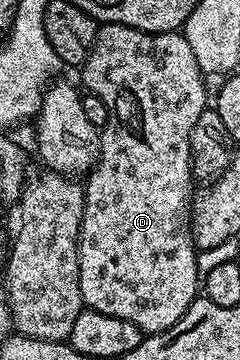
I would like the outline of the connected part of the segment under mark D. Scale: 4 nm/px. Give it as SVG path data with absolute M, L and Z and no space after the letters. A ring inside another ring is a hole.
M106 22L98 25L95 44L87 56L87 60L79 67L81 74L80 85L88 93L99 96L103 104L107 104L110 118L100 127L101 151L93 169L84 179L85 207L83 208L83 220L77 237L77 259L79 260L79 292L81 301L86 307L95 312L103 312L107 316L119 316L119 320L131 320L141 330L142 335L158 334L175 324L183 312L199 296L199 275L197 273L198 249L191 233L191 222L187 217L187 211L194 197L193 182L195 183L195 171L193 157L191 156L191 128L195 128L199 116L207 109L205 102L206 75L199 68L199 60L195 60L195 52L191 52L191 44L187 44L184 33L170 32L167 34L152 34L142 32L130 26L124 26L118 22Z

